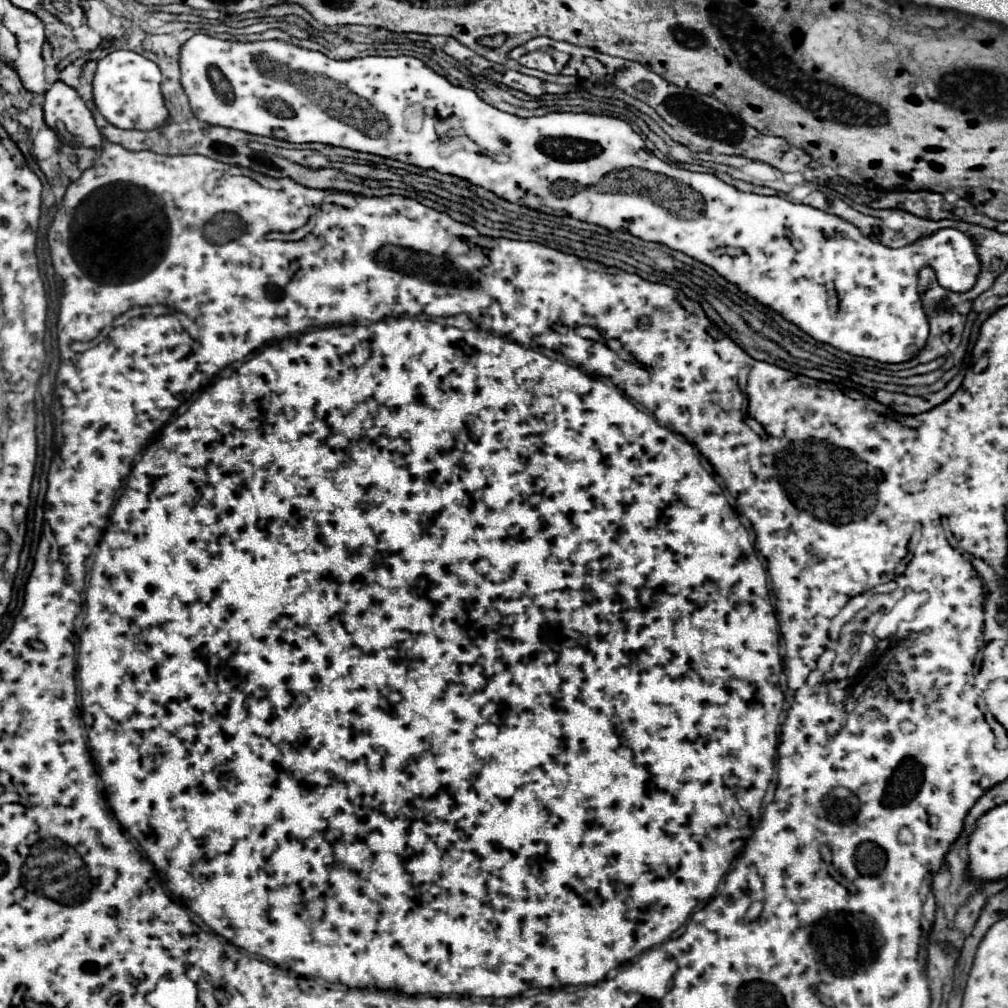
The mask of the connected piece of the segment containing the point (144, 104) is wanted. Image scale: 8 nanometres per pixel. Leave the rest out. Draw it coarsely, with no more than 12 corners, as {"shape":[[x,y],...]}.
{"shape":[[128,51],[98,61],[100,115],[118,129],[166,123],[156,71],[136,73]]}

